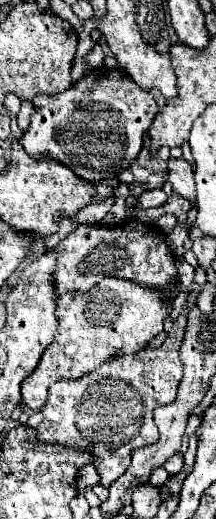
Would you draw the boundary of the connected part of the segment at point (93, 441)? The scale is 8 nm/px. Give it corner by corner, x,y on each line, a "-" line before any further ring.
195,295
189,297
187,307
183,309
183,313
173,323
173,327
167,333
167,339
163,341
161,347
143,349
143,351
133,353
133,355
119,353
119,357
113,357
111,361
105,361
95,371
83,375
79,381
57,381
57,383
53,383
49,387
47,403
41,409
43,421
37,427
39,443
51,443
53,445
57,441
59,445
85,449
85,451
93,453
97,457
95,467
101,475
101,485
105,485
105,487
109,487
117,477
121,477
121,473
125,473
125,469
131,463
131,451
137,449
137,447
151,445
159,437
159,431
153,423
153,409
157,405
173,403
173,399
177,395
177,385
179,385
179,379
183,377
183,365
179,361
179,345
183,341
189,307
193,307
193,305
195,305

